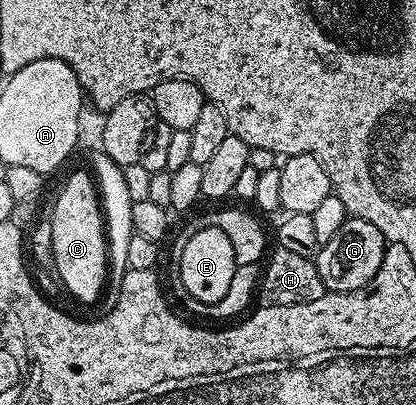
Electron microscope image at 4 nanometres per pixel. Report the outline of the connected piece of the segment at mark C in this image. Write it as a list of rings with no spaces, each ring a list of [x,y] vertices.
[[[73,173],[66,179],[48,220],[51,223],[56,276],[61,276],[66,291],[75,300],[89,305],[107,285],[107,234],[103,228],[101,198],[94,178],[85,173]]]

